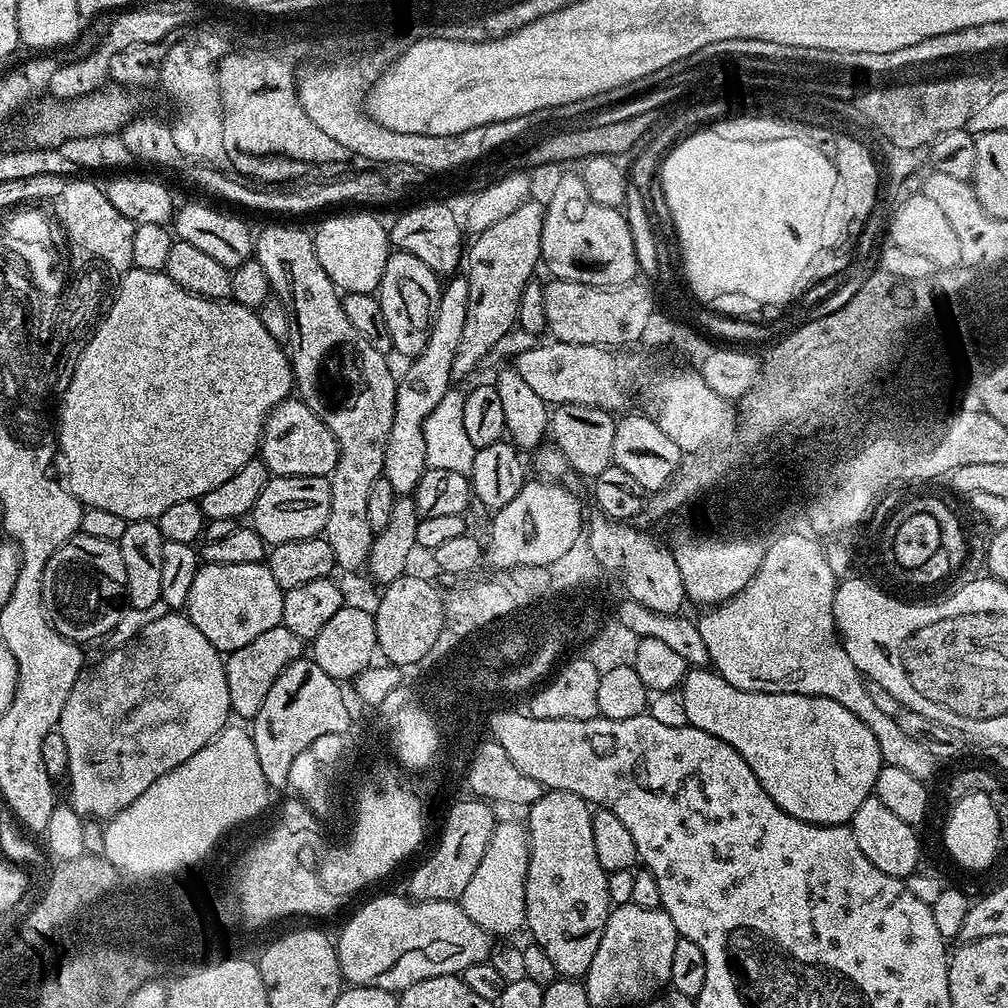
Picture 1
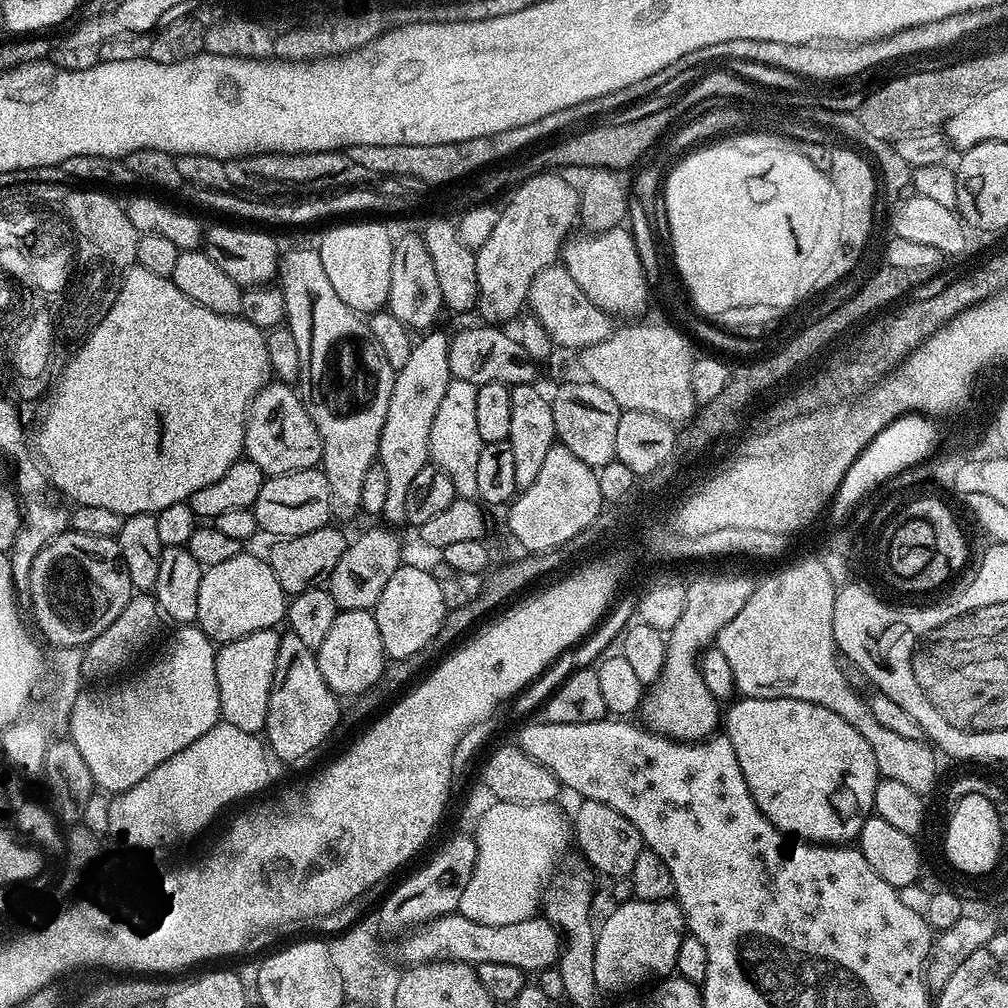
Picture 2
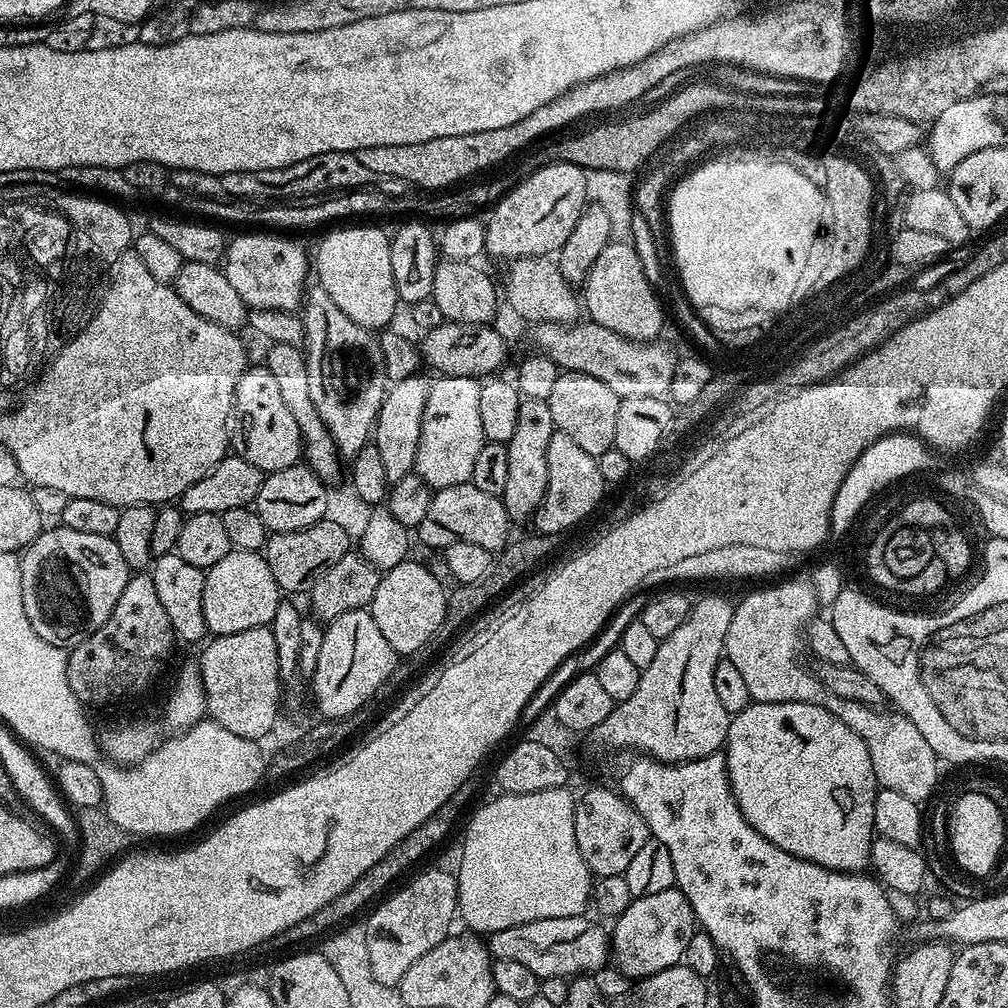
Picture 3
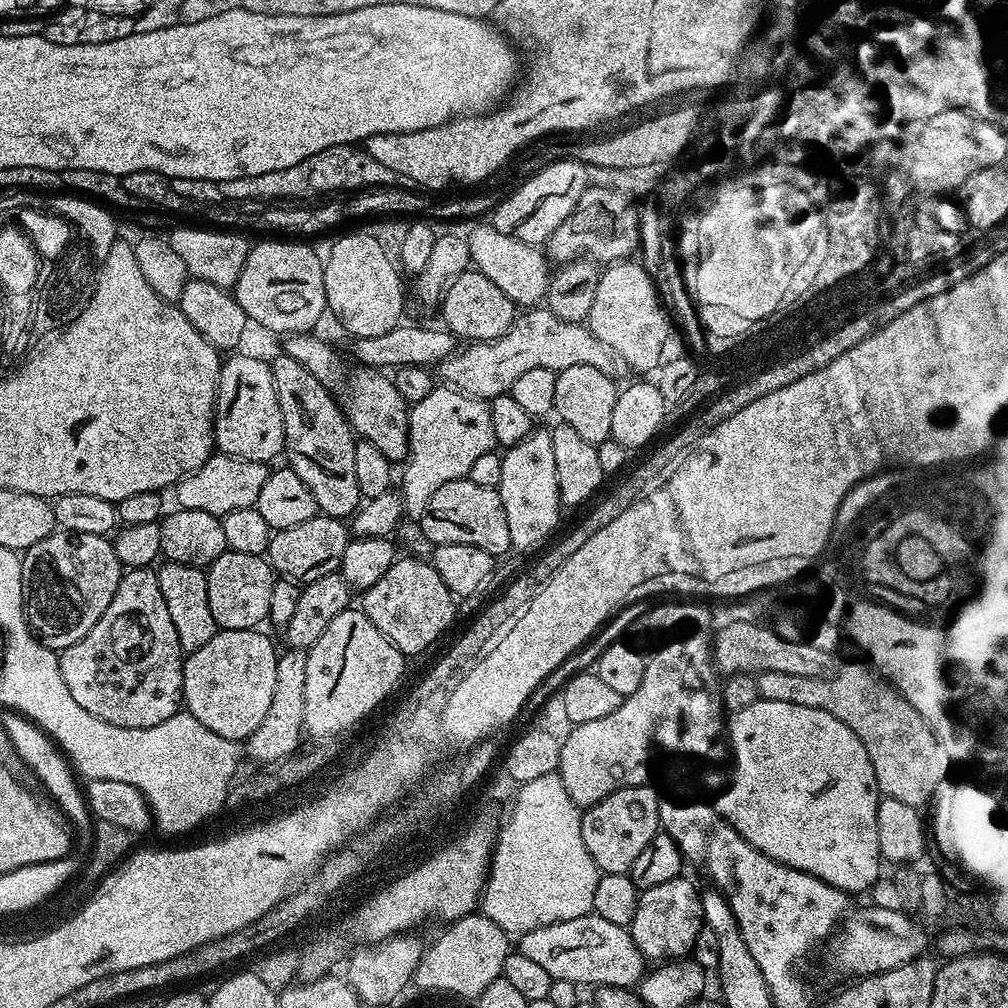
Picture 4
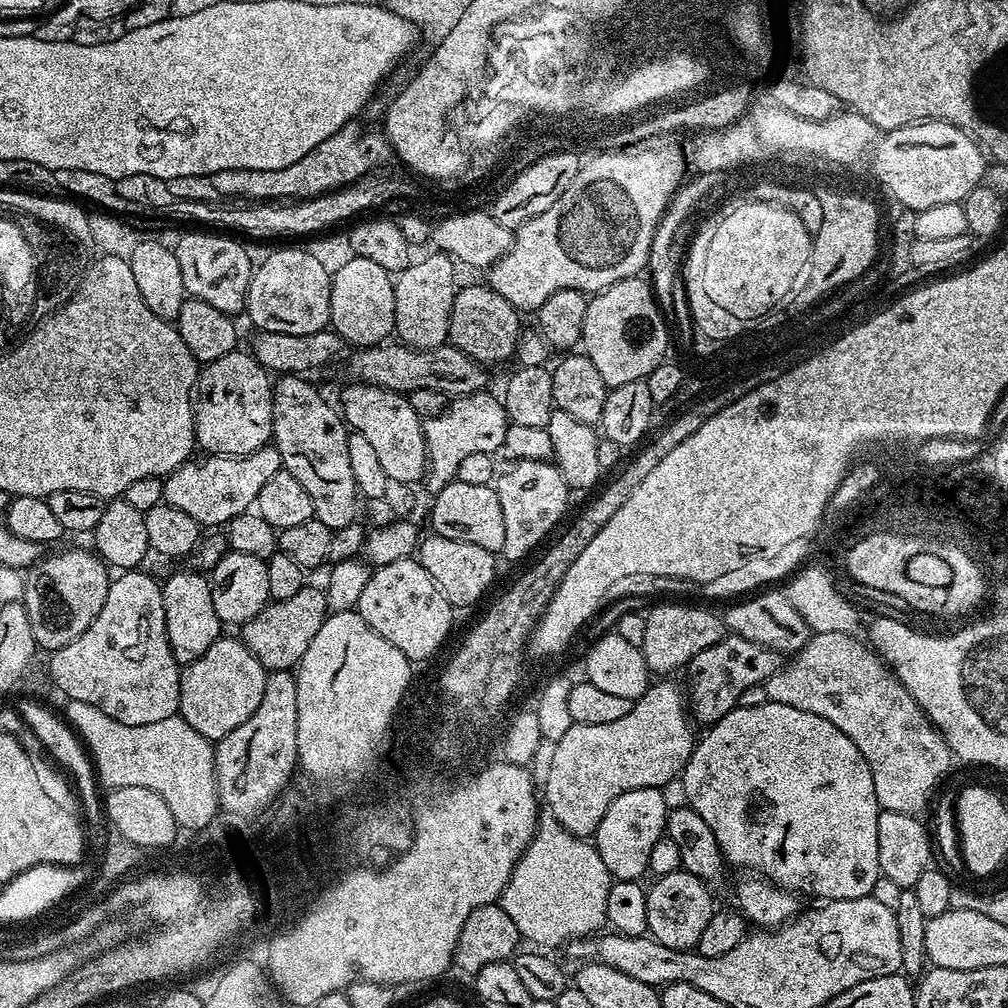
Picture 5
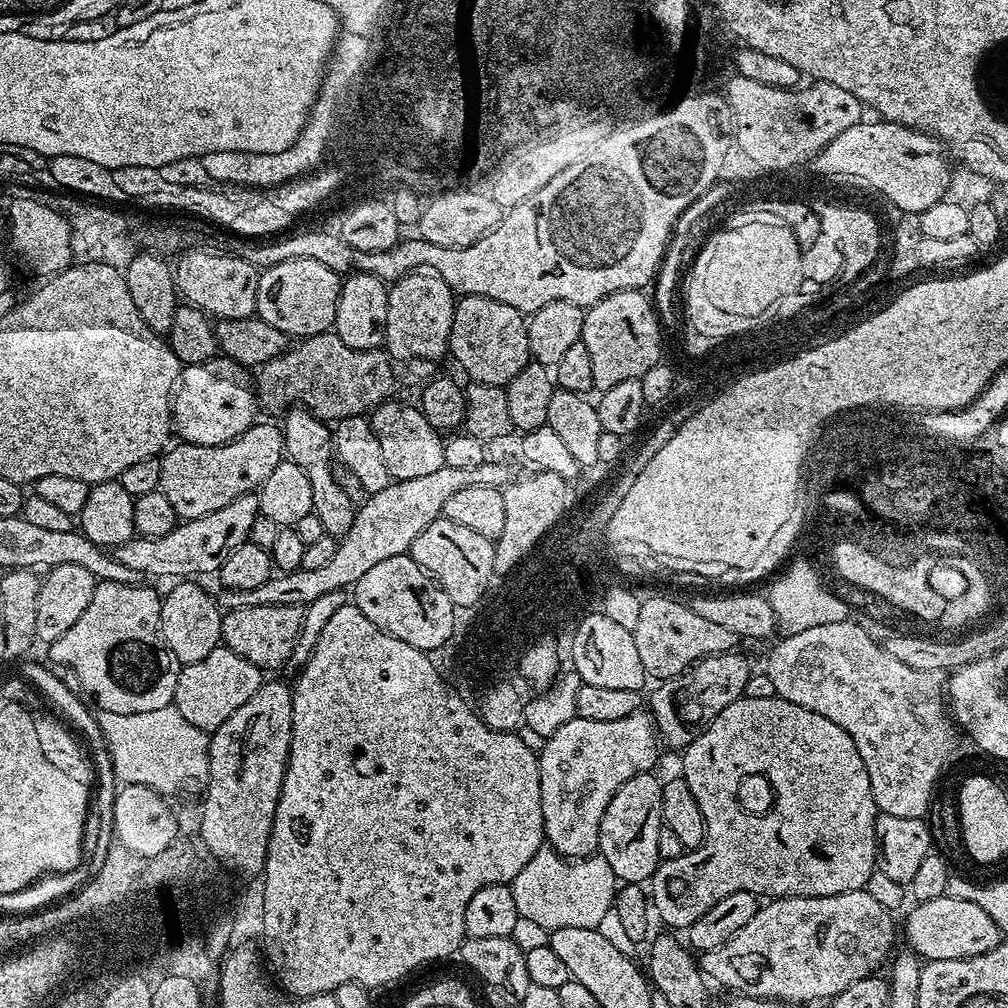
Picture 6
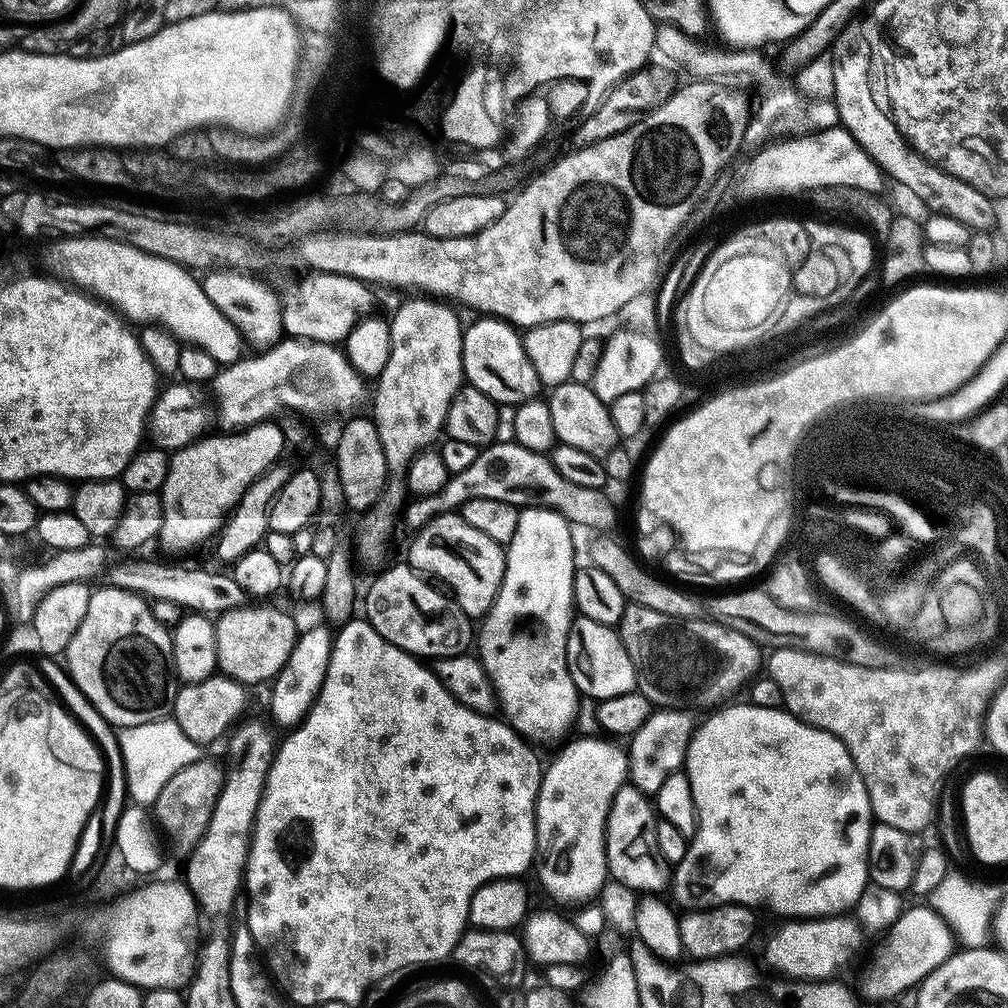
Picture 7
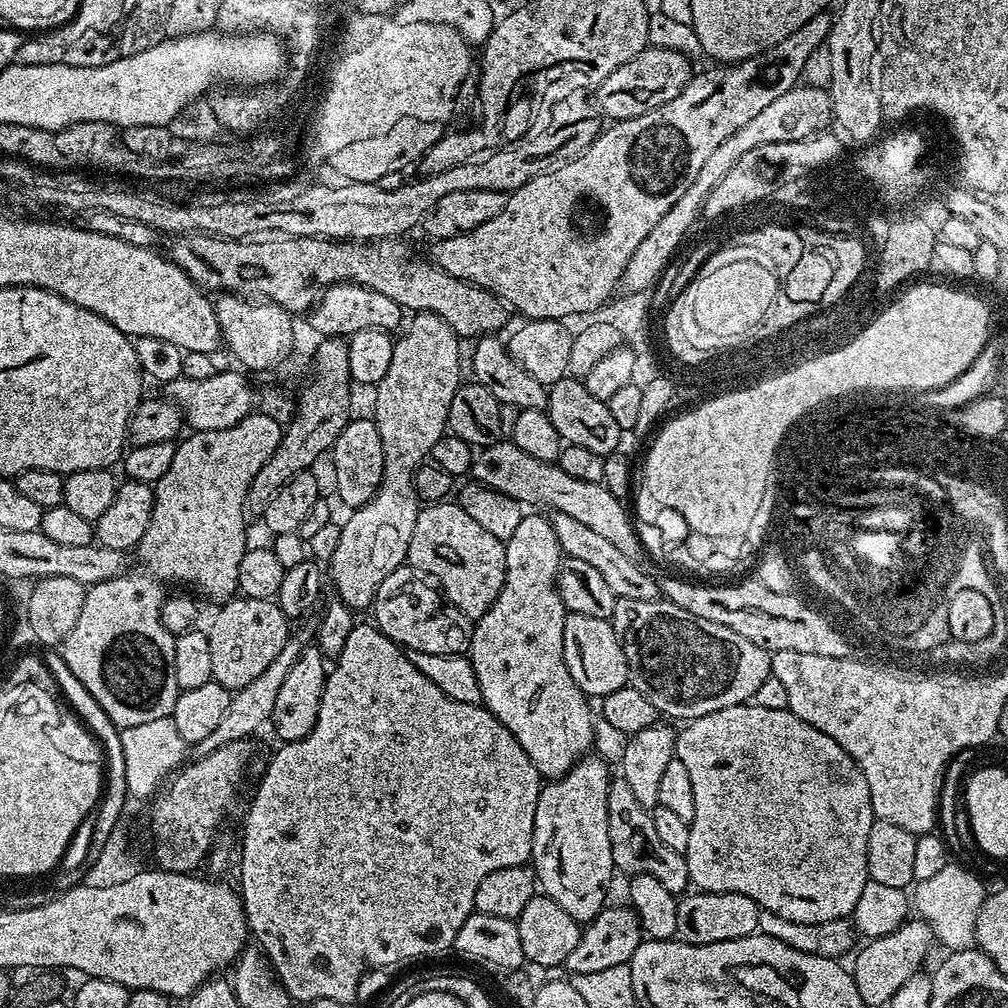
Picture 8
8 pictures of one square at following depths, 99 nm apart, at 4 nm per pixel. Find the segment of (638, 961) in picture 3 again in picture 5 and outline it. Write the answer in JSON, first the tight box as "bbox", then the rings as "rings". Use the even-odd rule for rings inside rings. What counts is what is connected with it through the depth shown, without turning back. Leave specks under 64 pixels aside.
{"bbox":[646,872,714,952],"rings":[[[671,872],[665,876],[653,879],[651,886],[647,889],[647,902],[646,902],[646,918],[648,919],[648,929],[653,940],[662,942],[662,946],[670,946],[677,948],[683,952],[695,949],[697,942],[702,938],[702,930],[706,926],[706,922],[710,922],[714,911],[712,905],[712,896],[710,893],[709,885],[704,881],[699,880],[694,874],[685,872]]]}

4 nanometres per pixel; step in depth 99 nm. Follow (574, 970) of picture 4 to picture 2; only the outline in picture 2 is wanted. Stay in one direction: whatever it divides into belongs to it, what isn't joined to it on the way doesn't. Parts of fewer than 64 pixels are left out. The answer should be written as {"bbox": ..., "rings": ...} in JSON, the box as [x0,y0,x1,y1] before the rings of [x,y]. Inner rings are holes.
{"bbox":[399,914,562,974],"rings":[[[459,914],[439,916],[409,931],[401,940],[404,941],[400,944],[399,963],[404,966],[429,964],[435,960],[457,960],[473,966],[482,962],[510,962],[510,966],[518,966],[526,974],[553,967],[560,959],[562,947],[559,928],[543,918],[510,922],[510,926],[482,926]]]}

